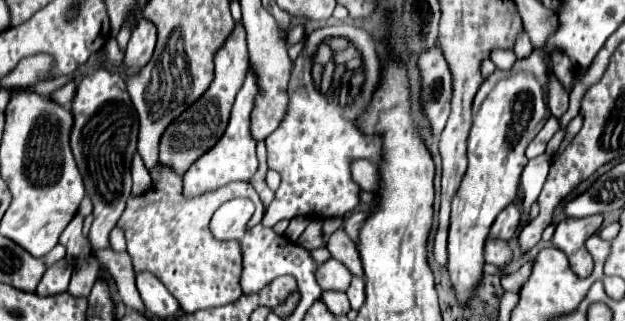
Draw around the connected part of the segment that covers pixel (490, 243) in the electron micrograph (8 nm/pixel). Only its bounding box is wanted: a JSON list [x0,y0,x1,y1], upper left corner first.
[485,238,513,268]

